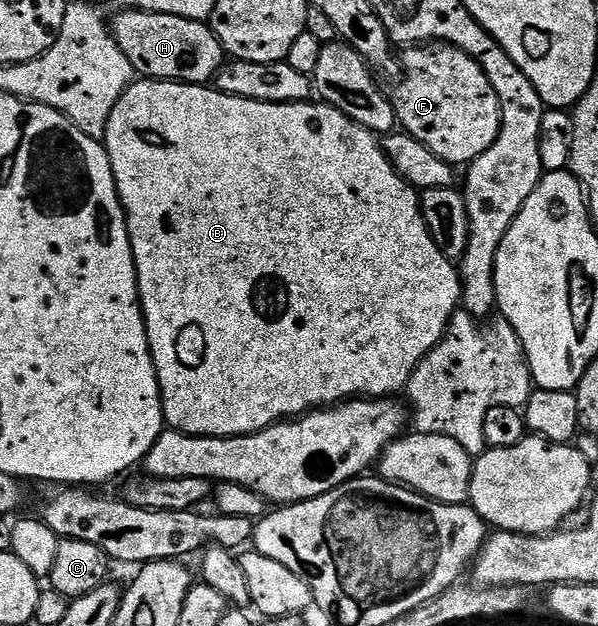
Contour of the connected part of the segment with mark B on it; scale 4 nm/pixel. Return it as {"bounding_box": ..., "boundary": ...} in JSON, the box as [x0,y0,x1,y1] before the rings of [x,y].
{"bounding_box":[103,79,462,437],"boundary":[[[137,79],[137,82],[126,88],[124,95],[115,103],[111,115],[105,124],[103,144],[109,162],[115,175],[117,194],[121,197],[121,206],[125,209],[125,222],[129,228],[129,238],[133,248],[133,258],[137,268],[137,296],[141,303],[141,313],[145,316],[145,330],[147,343],[151,351],[151,359],[155,363],[155,371],[161,388],[161,406],[165,412],[165,423],[170,429],[177,429],[181,433],[189,433],[192,437],[247,437],[251,433],[258,433],[269,425],[276,425],[286,419],[297,419],[310,412],[314,407],[332,407],[350,399],[389,399],[408,386],[415,367],[427,354],[441,342],[445,336],[454,313],[458,312],[462,304],[461,275],[458,266],[450,258],[439,251],[427,223],[423,219],[421,199],[418,190],[412,189],[407,182],[395,171],[395,167],[387,159],[385,146],[379,140],[378,134],[367,127],[355,123],[343,111],[333,105],[316,103],[312,100],[280,105],[266,101],[252,101],[242,97],[232,97],[220,93],[215,87],[203,85],[184,85],[182,81],[155,81],[152,79]]]}

